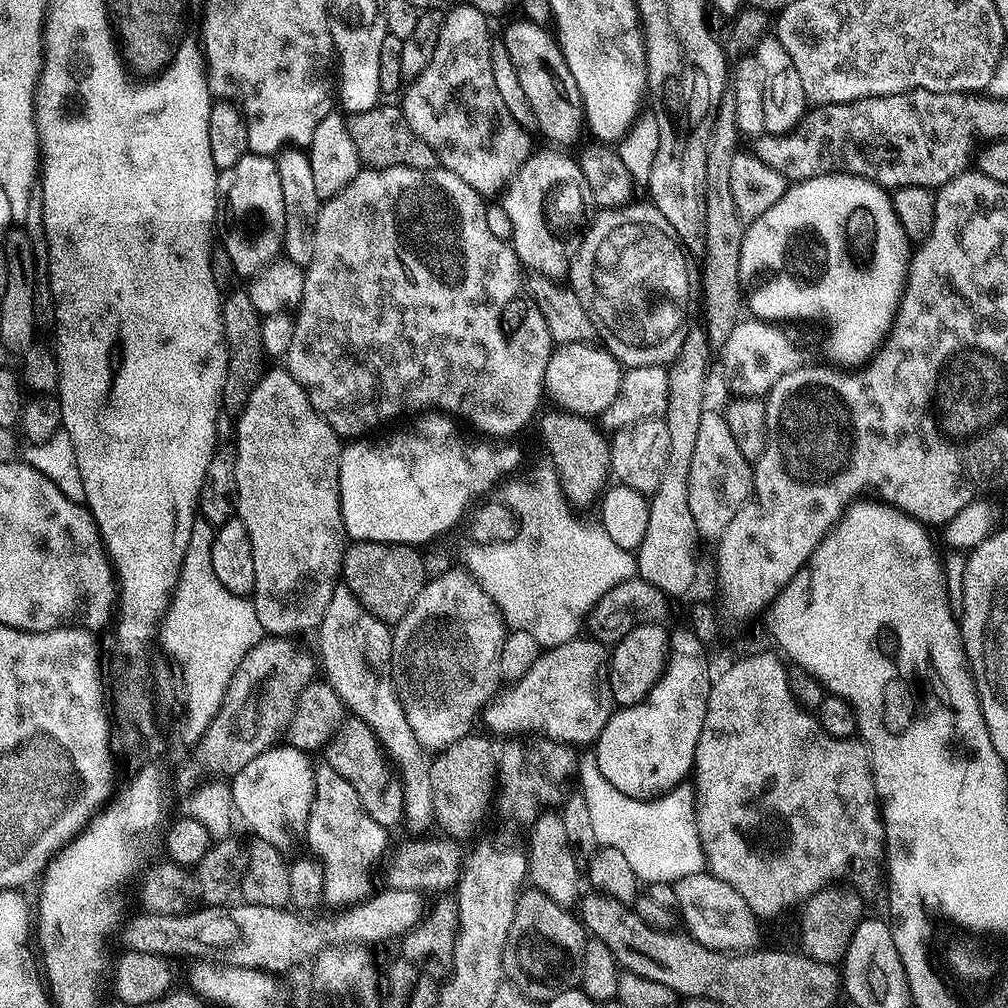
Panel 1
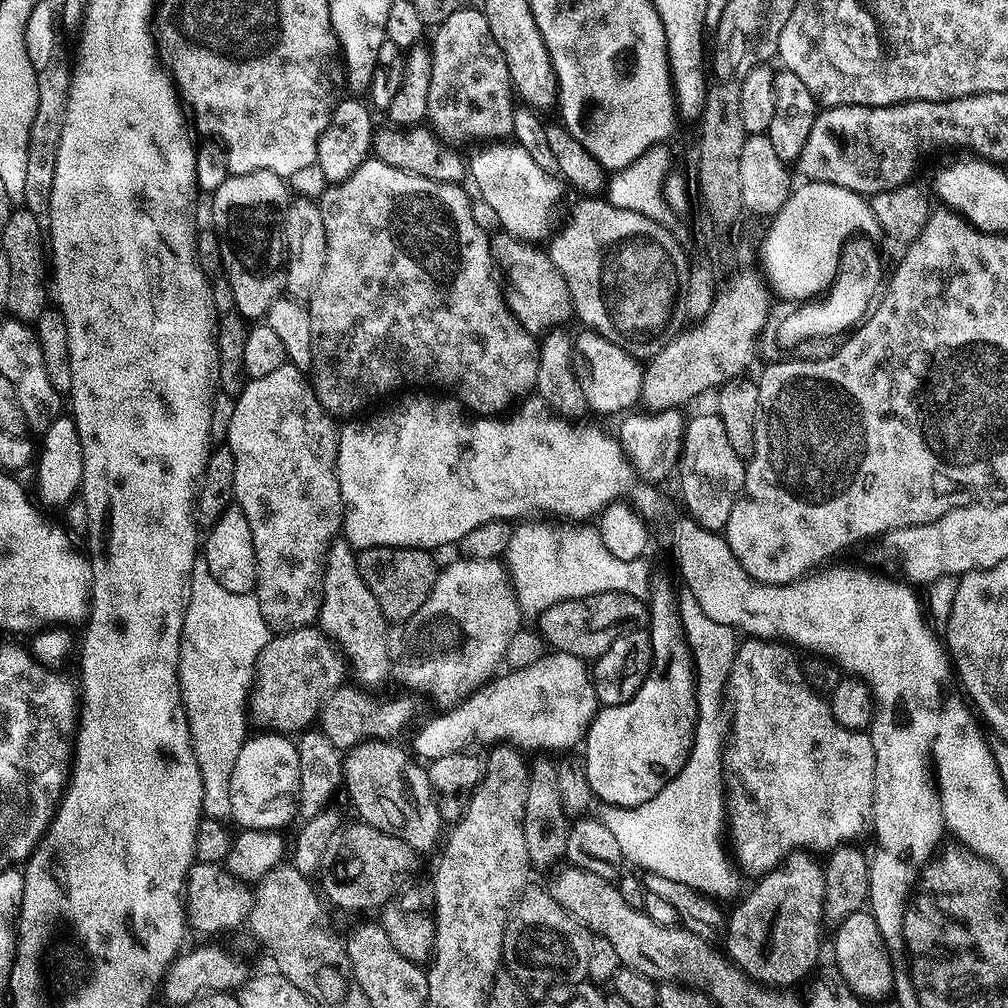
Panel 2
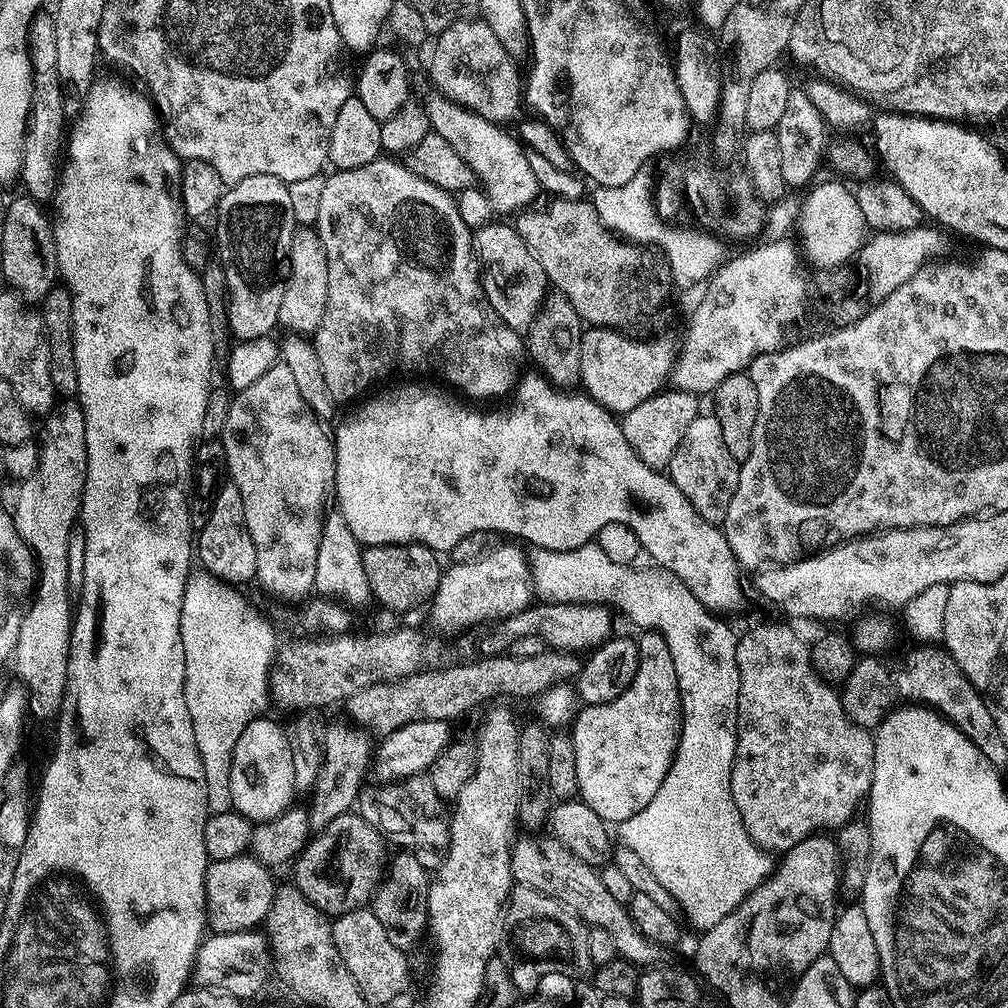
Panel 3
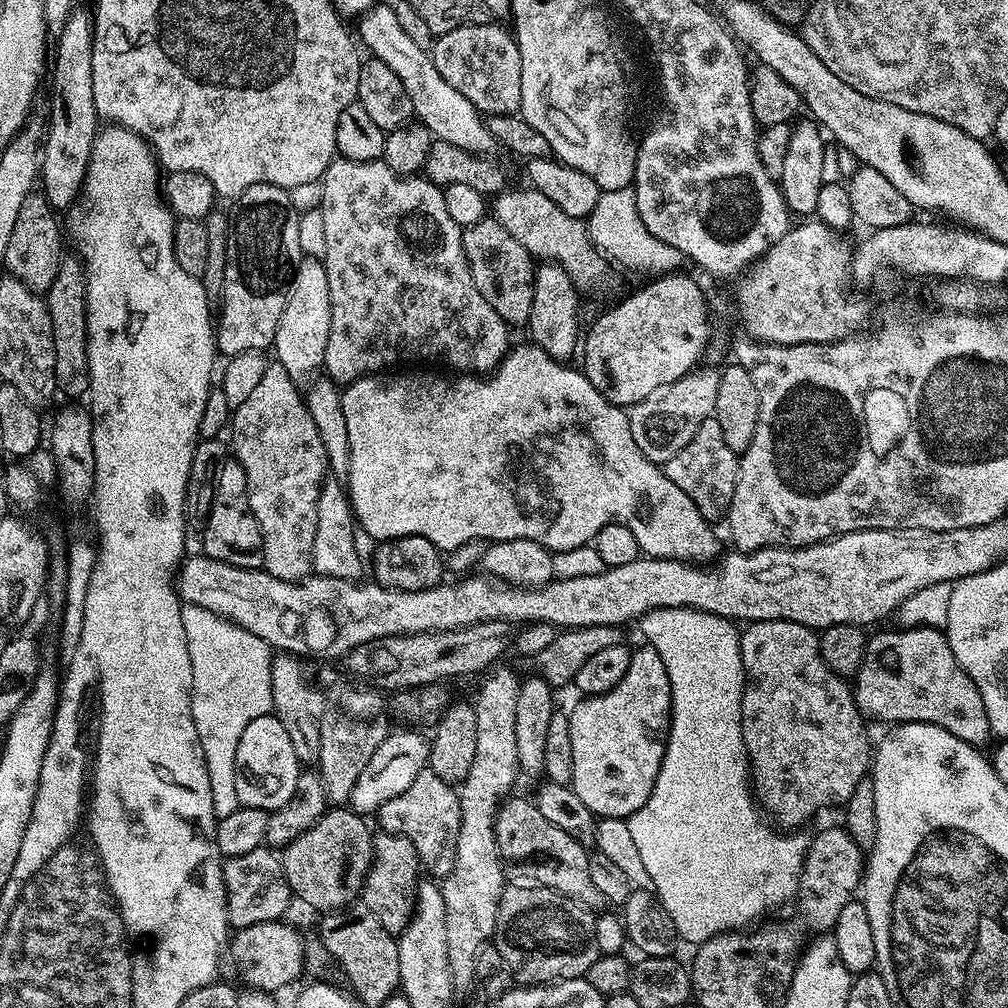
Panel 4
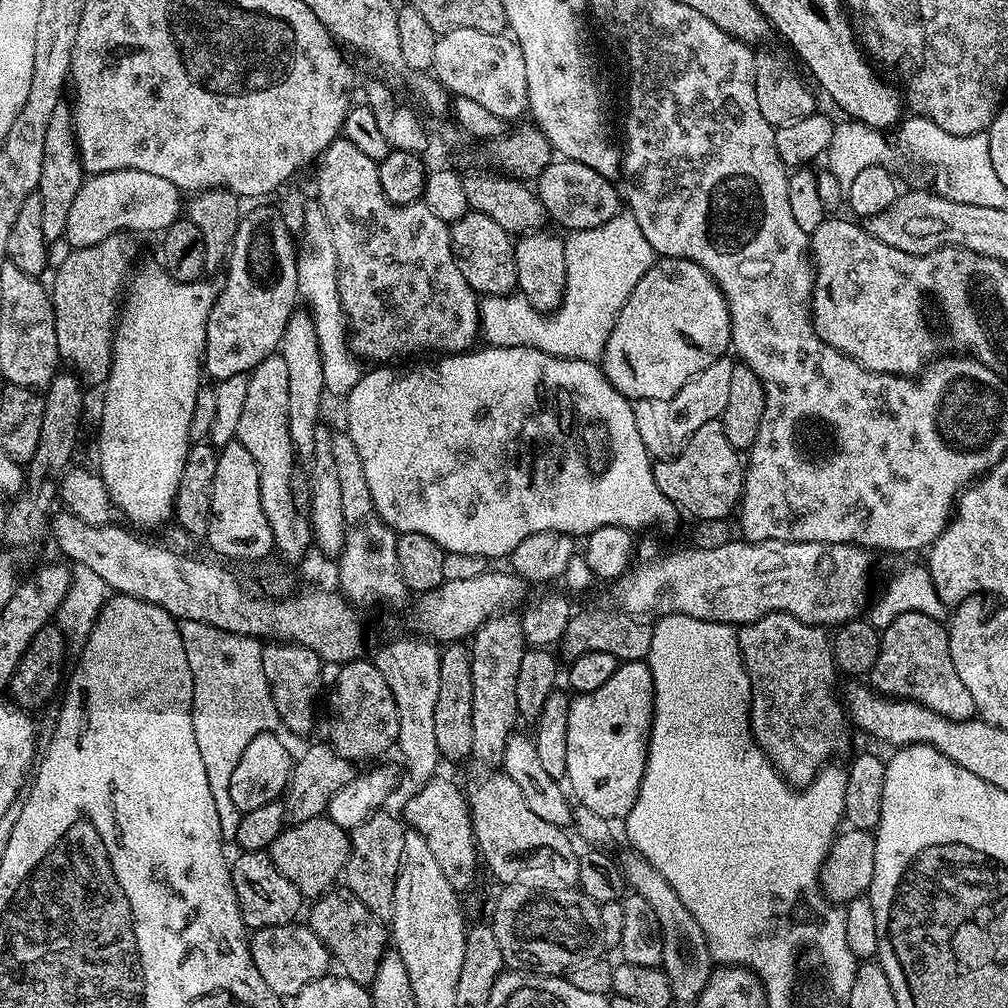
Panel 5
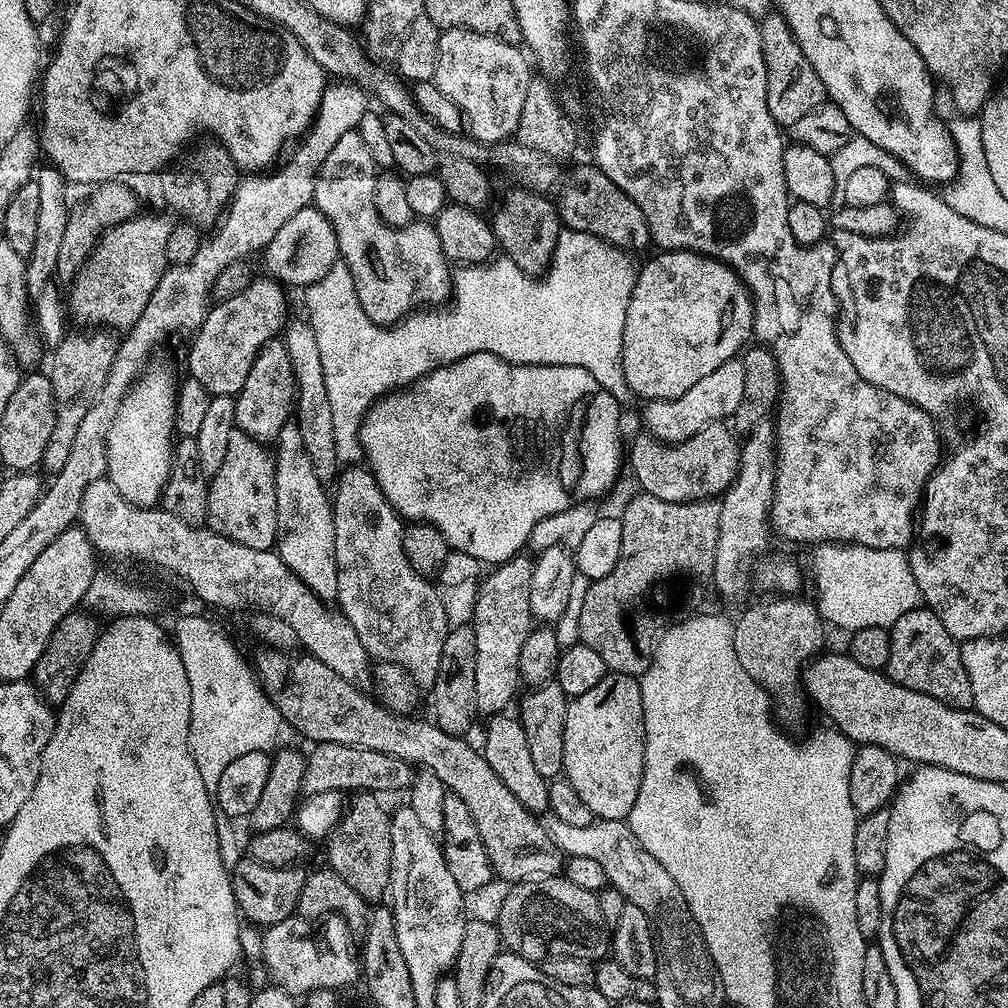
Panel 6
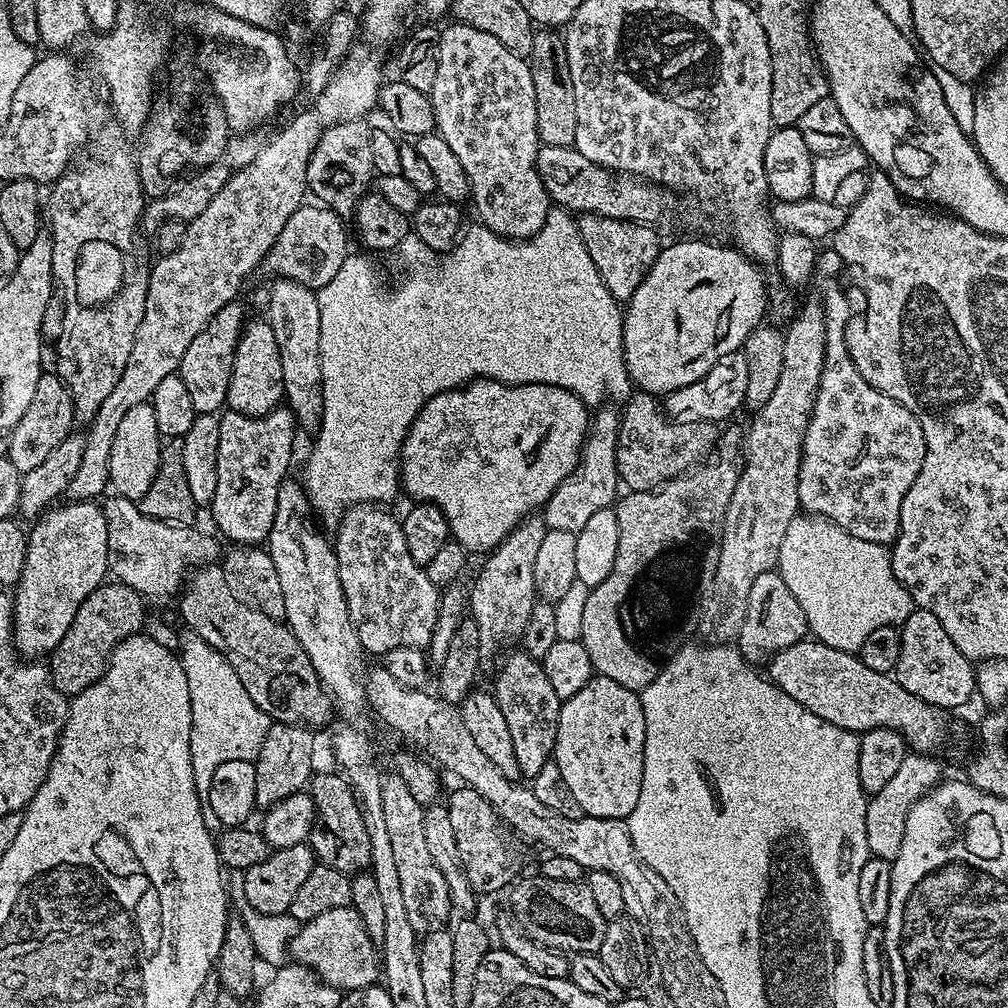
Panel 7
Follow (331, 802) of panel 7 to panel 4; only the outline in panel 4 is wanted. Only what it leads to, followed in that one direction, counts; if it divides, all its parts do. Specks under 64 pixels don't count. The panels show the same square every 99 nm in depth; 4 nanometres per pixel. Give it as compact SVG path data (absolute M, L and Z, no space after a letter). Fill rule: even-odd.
M381 831L372 841L372 865L364 879L362 904L382 922L382 930L399 937L406 930L412 912L416 909L416 886L422 865L410 838ZM417 875L417 876L416 876Z

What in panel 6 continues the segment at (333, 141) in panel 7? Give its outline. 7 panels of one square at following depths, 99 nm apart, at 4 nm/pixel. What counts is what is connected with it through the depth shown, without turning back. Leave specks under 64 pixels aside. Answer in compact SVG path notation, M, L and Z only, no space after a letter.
M360 131L342 134L316 175L314 207L333 227L339 259L350 270L366 318L387 326L417 310L443 305L452 295L452 275L450 261L442 254L431 223L413 222L405 228L391 228L378 218L373 179L370 149L362 142Z

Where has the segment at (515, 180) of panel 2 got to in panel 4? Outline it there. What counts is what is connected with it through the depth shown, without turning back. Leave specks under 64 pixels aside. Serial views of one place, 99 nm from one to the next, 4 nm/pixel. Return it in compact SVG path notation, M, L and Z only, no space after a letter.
M384 2L377 3L376 7L364 13L359 17L358 24L360 24L360 36L358 32L358 40L365 49L369 48L371 55L375 59L386 62L386 66L390 66L394 74L397 74L402 86L406 89L406 94L410 97L413 115L417 121L423 125L424 128L430 130L436 140L449 142L452 146L459 146L467 152L478 152L481 154L489 153L495 149L496 143L489 132L481 113L479 113L473 103L468 98L463 97L450 86L443 78L442 74L438 73L437 67L434 66L429 49L422 46L414 46L414 42L407 36L406 30L402 30L402 26L398 26L398 14L395 7L391 3L384 4Z

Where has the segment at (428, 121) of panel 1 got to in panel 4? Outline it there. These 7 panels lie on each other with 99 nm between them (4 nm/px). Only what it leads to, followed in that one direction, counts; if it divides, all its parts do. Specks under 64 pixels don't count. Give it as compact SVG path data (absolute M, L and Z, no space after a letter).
M499 23L467 24L458 26L458 30L450 30L446 34L435 37L430 55L438 73L442 74L450 86L454 86L459 94L468 98L481 114L513 115L519 113L522 102L522 58L520 47L516 45L515 35L507 27L499 28Z

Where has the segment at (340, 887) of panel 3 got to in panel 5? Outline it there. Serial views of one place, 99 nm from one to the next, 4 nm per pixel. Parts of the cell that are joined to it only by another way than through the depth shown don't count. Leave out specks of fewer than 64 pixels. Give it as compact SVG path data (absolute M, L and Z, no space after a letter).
M322 815L310 818L310 822L288 824L266 851L282 875L298 886L301 897L315 898L324 895L335 885L332 884L335 880L341 879L351 849L345 828Z

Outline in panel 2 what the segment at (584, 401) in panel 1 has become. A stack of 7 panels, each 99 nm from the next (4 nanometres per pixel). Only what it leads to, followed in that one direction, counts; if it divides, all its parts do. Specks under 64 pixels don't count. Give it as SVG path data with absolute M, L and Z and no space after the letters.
M584 330L581 331L581 333L581 336L577 335L575 337L574 352L577 357L584 356L584 361L582 361L581 364L579 361L579 363L575 365L574 371L588 399L589 409L591 409L593 413L620 412L619 414L624 414L629 410L635 409L639 403L641 380L644 377L641 361L630 354L626 354L626 350L622 350L622 346L614 346L614 342L602 338L596 332Z

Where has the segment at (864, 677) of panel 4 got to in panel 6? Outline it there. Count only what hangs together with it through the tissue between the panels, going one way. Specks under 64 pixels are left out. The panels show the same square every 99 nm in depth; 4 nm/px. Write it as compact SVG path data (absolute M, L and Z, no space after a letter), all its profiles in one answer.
M921 606L902 614L898 622L891 624L890 631L890 658L886 669L889 678L910 690L930 694L930 698L938 698L938 702L949 704L951 708L973 707L970 678L966 666L962 666L960 644L928 607Z

